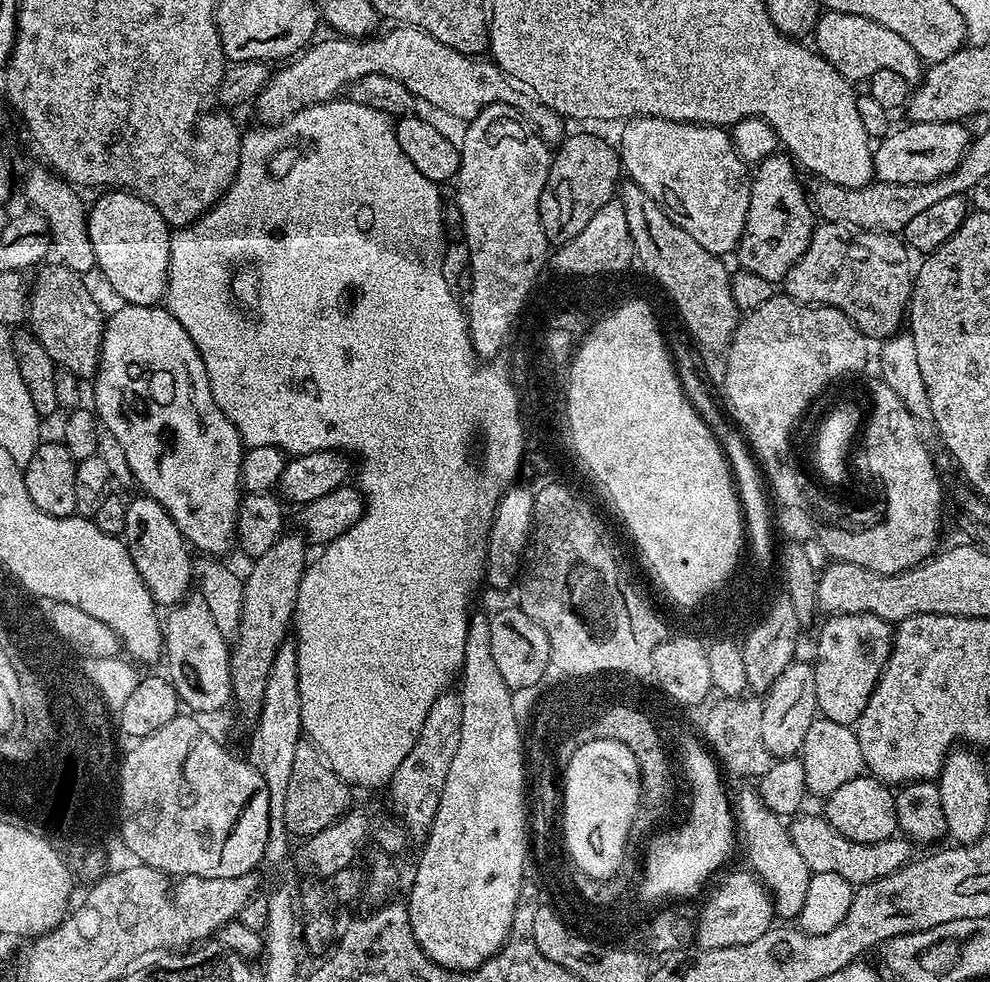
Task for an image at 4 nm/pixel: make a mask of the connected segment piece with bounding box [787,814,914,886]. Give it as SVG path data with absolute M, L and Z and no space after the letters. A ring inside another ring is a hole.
M800 814L787 825L794 846L798 846L798 854L802 854L802 862L806 862L808 871L815 874L839 874L853 886L866 882L874 882L878 878L886 878L886 874L894 874L903 864L907 864L914 856L914 845L907 838L893 838L863 844L846 838L823 815L804 816Z

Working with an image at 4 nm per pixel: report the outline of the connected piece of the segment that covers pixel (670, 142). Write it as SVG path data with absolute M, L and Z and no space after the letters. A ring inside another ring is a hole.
M634 116L621 128L624 129L620 132L618 151L627 179L646 190L654 202L662 205L664 213L682 226L682 230L686 230L698 246L717 254L735 253L750 210L752 177L749 165L736 153L731 135L715 124L683 124L653 116Z

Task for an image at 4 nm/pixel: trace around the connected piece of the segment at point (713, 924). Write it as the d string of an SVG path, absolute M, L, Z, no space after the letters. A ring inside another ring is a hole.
M751 871L732 872L712 893L695 921L695 943L701 949L729 948L742 946L746 942L754 942L754 938L762 938L774 924L774 909L768 889L760 883Z

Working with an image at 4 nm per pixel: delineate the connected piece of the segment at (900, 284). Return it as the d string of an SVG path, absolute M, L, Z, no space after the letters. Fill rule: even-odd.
M821 223L813 231L812 241L800 261L788 271L787 295L800 304L842 310L842 314L850 317L855 322L856 329L863 332L865 337L883 342L901 331L900 323L903 320L905 323L906 313L910 308L914 287L914 264L908 261L907 251L909 252L909 249L903 239L886 232L867 232L861 228L849 228L846 224Z

